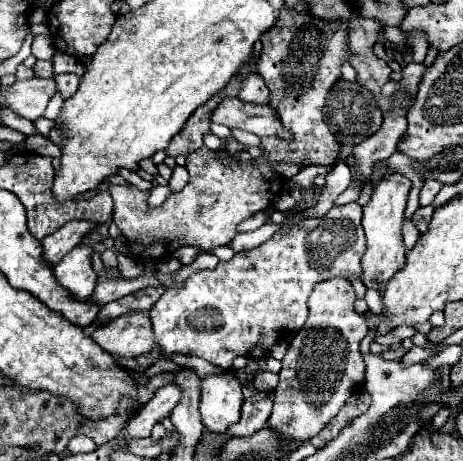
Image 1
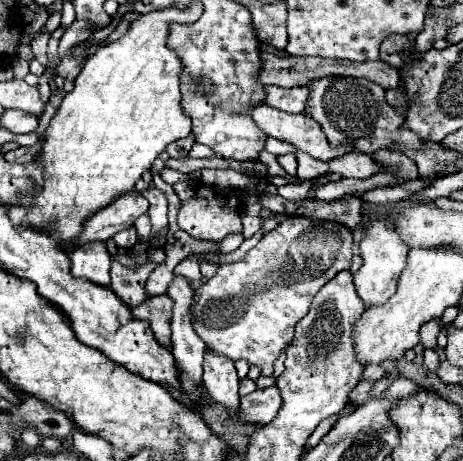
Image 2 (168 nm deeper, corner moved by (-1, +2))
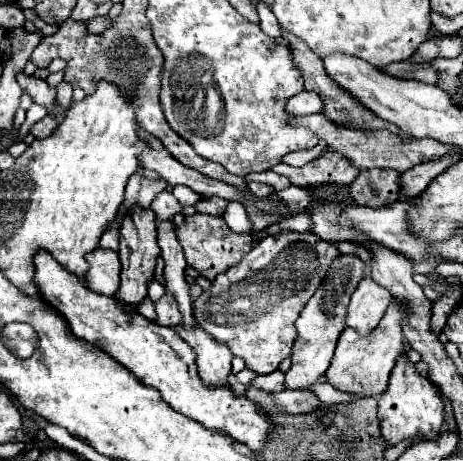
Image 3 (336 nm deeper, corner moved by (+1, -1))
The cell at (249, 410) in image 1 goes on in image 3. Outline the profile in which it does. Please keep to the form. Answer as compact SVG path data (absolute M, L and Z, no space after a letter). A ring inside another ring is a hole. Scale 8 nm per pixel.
M282 391L282 393L270 393L270 395L274 403L282 407L286 413L308 415L322 409L320 399L310 391Z

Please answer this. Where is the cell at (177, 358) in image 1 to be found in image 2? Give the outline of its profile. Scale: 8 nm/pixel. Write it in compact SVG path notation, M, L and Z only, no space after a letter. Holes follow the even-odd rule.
M162 294L156 298L148 298L144 304L138 304L136 308L132 308L132 316L136 316L136 320L148 322L156 340L164 348L172 348L172 340L170 340L172 304L174 300L168 294Z

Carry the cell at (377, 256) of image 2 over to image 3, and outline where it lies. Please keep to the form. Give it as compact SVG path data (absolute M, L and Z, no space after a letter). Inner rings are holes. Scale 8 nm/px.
M362 279L352 293L346 311L346 327L352 327L358 335L368 335L384 317L390 299L392 297L384 287L376 285L372 279Z

